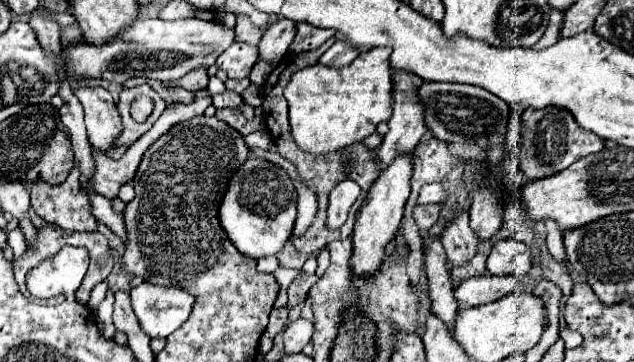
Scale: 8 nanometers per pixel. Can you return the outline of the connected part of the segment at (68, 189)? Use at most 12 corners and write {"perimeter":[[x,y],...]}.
{"perimeter":[[79,168],[51,186],[31,184],[31,208],[47,224],[95,232]]}

